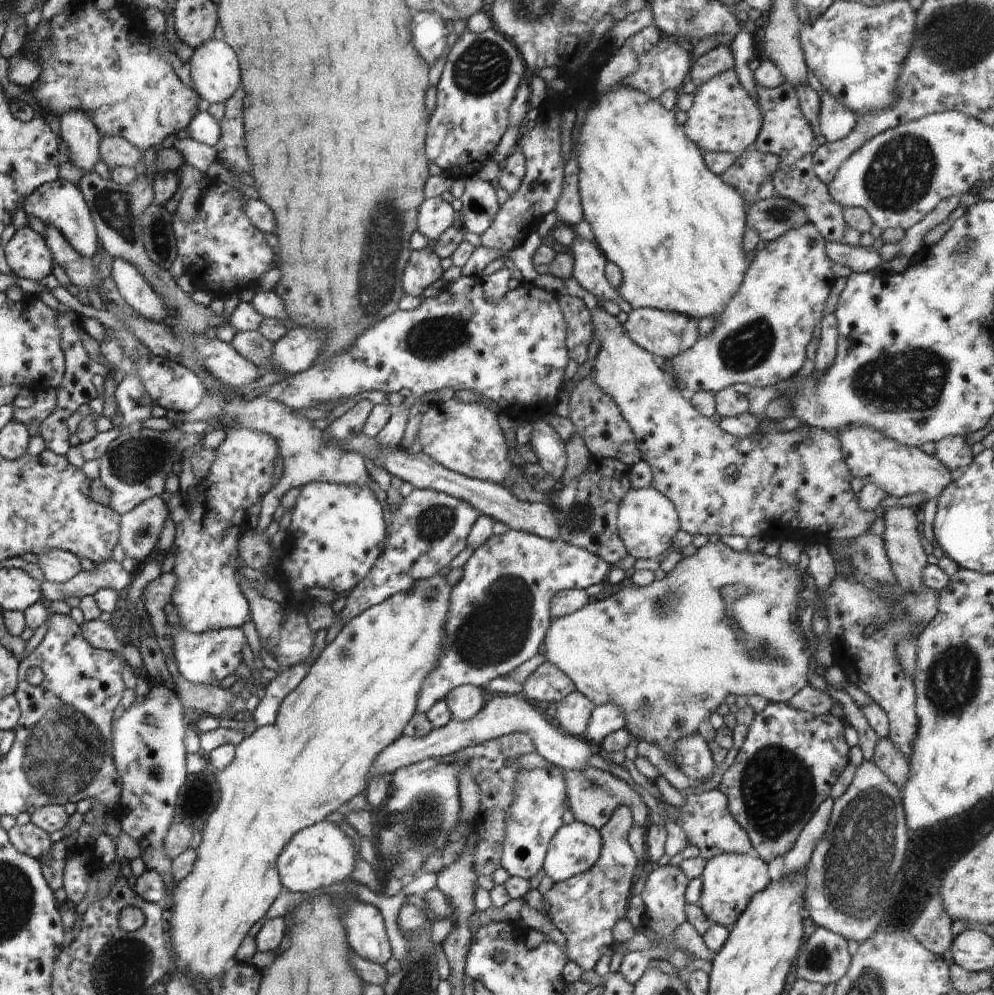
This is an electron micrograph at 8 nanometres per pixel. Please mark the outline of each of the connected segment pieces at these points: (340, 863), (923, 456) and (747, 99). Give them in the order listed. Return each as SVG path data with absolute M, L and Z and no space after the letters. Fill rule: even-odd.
M327 821L312 824L299 831L278 856L281 884L289 892L310 893L335 883L349 882L355 869L356 854L352 840L338 825Z
M850 426L836 434L852 477L860 478L865 484L876 484L888 497L902 498L920 492L924 493L924 505L931 498L940 495L953 482L951 472L935 455L929 456L917 447L898 444L870 426Z
M735 69L710 78L697 88L692 106L683 125L690 142L703 151L724 152L741 156L758 139L762 125L759 103L742 88Z

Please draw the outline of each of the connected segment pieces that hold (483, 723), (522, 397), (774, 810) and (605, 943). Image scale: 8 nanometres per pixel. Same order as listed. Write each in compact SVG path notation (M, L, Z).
M504 694L494 696L471 720L462 722L462 720L451 719L446 727L433 728L432 732L424 738L409 738L403 735L401 739L390 744L390 747L387 747L377 757L377 760L374 760L370 772L374 776L380 776L380 774L393 775L394 772L404 768L404 766L418 764L418 762L428 759L442 760L444 757L458 752L458 750L471 750L486 740L493 740L511 733L528 734L537 749L536 753L552 765L563 768L565 772L588 768L587 763L590 757L598 751L583 737L572 736L572 734L563 732L550 716L540 714L522 695Z
M462 275L456 281L443 288L436 297L422 298L418 308L412 311L398 310L392 312L390 316L386 316L384 320L374 321L374 324L370 328L362 332L354 340L354 344L350 348L346 348L346 350L330 356L324 364L317 362L309 371L286 376L282 382L272 384L269 390L264 392L264 398L280 402L280 404L284 404L290 410L298 413L302 412L302 410L318 409L319 406L325 406L326 404L336 404L342 398L352 398L352 396L356 396L356 394L360 394L361 392L380 391L385 395L389 395L390 392L399 392L402 388L408 388L417 400L424 398L424 394L428 394L428 392L434 392L440 388L452 388L454 391L474 390L478 394L483 394L486 398L495 401L499 405L501 413L516 419L518 422L545 420L545 418L555 413L556 404L562 393L561 385L564 380L565 368L570 360L565 336L566 322L558 305L558 297L558 293L554 296L554 291L546 291L546 288L537 287L532 282L530 284L529 282L522 282L514 290L508 289L506 296L498 304L492 304L492 302L484 300L482 276Z
M768 702L764 709L754 716L754 720L748 728L746 742L744 742L742 748L740 748L738 756L736 756L736 760L734 760L734 764L726 770L724 776L722 776L722 780L720 780L719 790L724 796L726 796L726 798L728 798L730 814L738 820L738 824L740 824L740 826L746 830L746 834L750 836L750 842L752 842L752 846L754 846L754 853L757 856L760 856L760 858L768 864L769 876L772 882L776 882L776 880L782 877L782 868L784 868L784 866L782 866L783 857L792 850L798 836L800 836L800 832L804 830L807 823L812 819L818 806L820 806L826 798L830 797L832 787L849 764L850 746L848 746L848 742L846 742L846 736L844 733L844 730L846 730L845 724L846 722L842 722L842 720L837 716L833 716L831 713L824 715L811 714L803 712L802 710L796 710L796 708L790 706L789 703Z
M620 804L599 831L602 847L598 861L587 872L555 883L542 896L542 902L546 902L545 916L566 938L567 960L574 962L583 972L593 970L602 955L612 951L612 928L618 920L625 919L638 867L638 859L628 843L632 826L635 824L630 808Z

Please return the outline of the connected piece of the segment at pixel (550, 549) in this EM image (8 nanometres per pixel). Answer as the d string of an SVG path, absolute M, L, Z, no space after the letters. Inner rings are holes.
M510 528L504 534L493 535L484 544L478 546L468 562L462 568L462 578L452 587L454 596L450 596L450 608L444 622L444 640L440 666L432 670L422 682L420 698L415 713L427 714L435 703L462 685L486 688L491 680L505 677L521 664L542 651L544 638L551 622L550 600L564 589L585 590L594 584L606 581L612 566L602 558L585 549L567 544L564 540L547 540L530 532Z

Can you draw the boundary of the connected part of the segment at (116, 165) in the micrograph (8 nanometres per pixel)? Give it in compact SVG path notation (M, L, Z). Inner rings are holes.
M101 135L100 154L101 160L108 166L110 171L120 169L121 166L132 168L140 160L138 150L120 136Z

